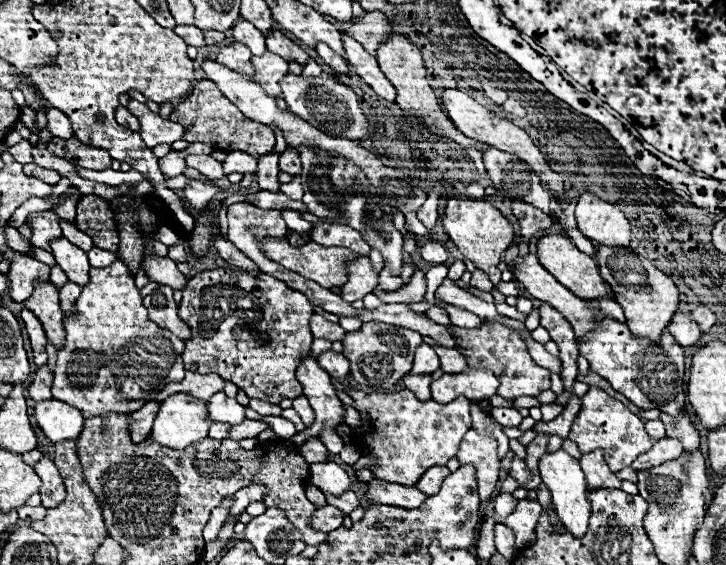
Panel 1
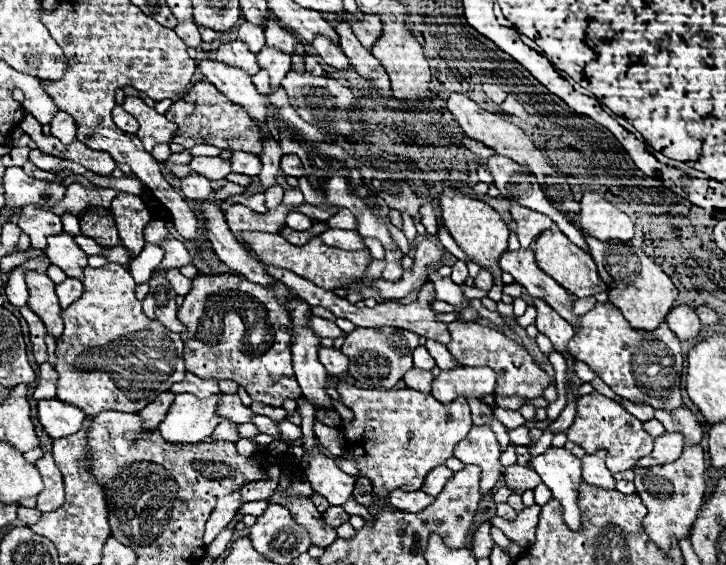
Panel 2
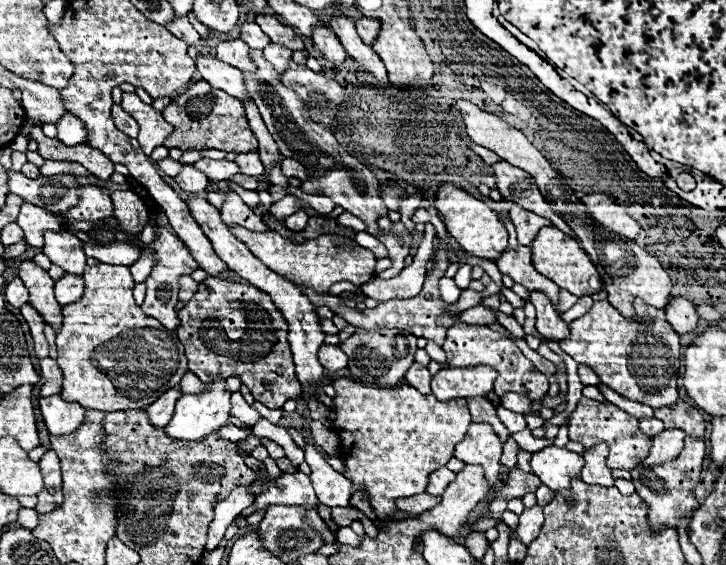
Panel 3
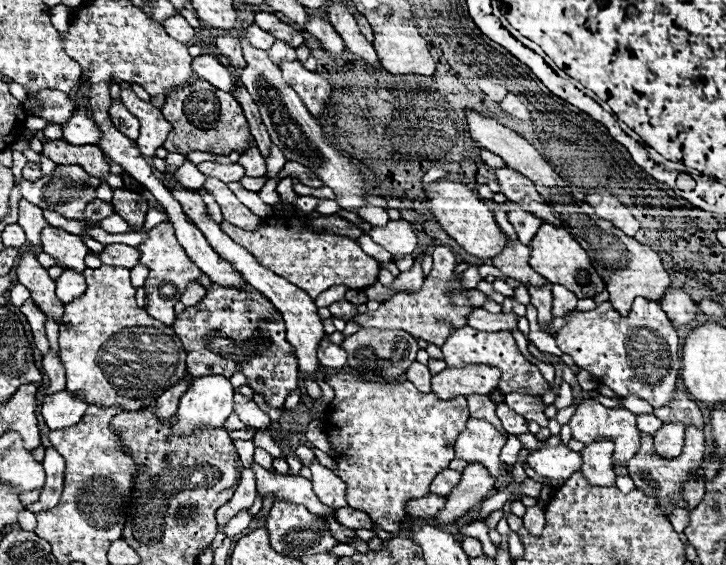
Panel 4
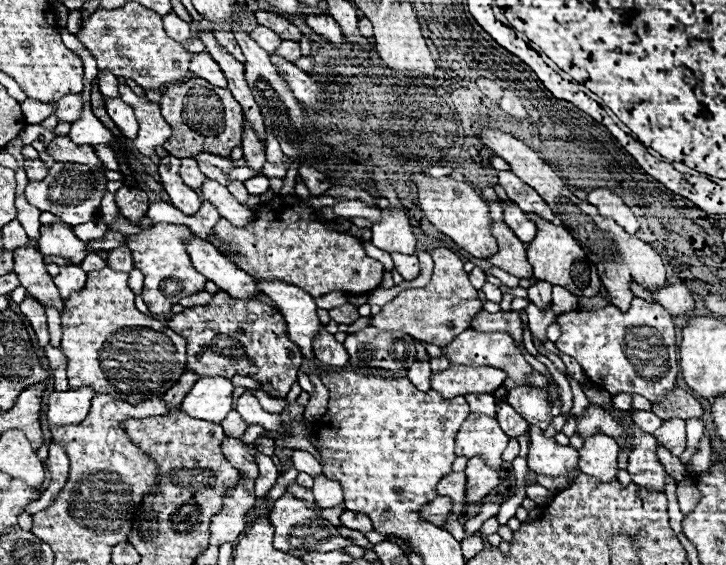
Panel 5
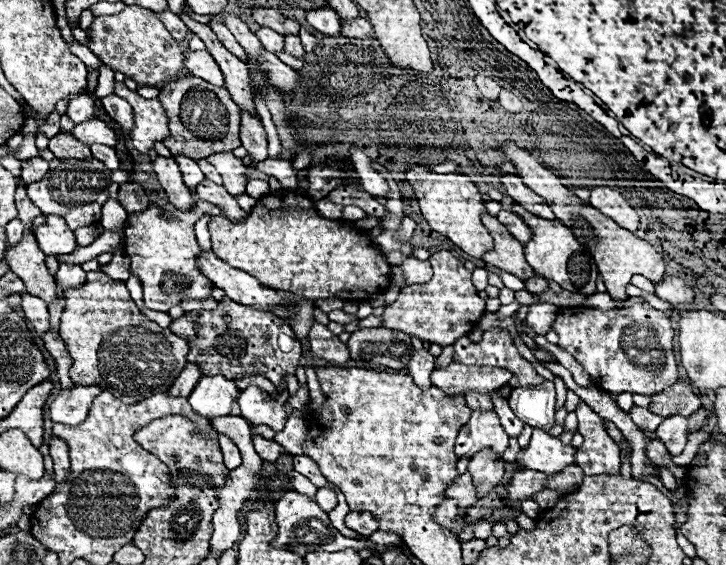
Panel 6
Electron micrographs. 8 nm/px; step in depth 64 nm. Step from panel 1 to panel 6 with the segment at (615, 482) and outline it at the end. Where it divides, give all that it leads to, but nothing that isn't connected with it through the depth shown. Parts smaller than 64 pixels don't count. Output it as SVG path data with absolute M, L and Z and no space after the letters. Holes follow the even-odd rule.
M580 400L574 410L578 416L578 432L584 436L584 444L576 450L576 464L584 470L586 476L618 474L620 472L620 448L608 436L600 416Z

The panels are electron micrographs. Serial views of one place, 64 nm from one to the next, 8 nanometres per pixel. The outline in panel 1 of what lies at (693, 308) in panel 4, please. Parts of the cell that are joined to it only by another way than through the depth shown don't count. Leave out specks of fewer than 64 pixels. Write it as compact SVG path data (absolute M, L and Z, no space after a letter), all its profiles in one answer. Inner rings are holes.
M676 312L676 316L672 318L672 324L668 326L668 330L682 348L696 346L696 342L702 338L702 332L700 332L698 324L682 312Z

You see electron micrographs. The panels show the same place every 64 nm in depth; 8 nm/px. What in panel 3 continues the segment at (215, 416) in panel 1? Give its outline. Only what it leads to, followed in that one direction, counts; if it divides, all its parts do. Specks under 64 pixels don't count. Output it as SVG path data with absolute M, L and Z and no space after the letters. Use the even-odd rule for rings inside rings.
M234 392L234 394L230 396L230 404L232 404L230 416L238 418L244 426L254 426L254 424L262 418L250 404L246 404L246 400L242 398L240 392Z

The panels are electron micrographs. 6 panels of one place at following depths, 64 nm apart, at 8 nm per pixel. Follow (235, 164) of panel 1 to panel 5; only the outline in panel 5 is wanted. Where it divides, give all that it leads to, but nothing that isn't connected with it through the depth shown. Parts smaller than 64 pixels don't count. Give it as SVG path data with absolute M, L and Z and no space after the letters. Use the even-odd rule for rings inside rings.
M246 124L246 130L244 130L242 150L244 150L246 166L252 168L254 174L262 174L262 166L266 162L266 154L264 154L264 146L260 144L260 140L256 140L256 134L252 134L250 124Z

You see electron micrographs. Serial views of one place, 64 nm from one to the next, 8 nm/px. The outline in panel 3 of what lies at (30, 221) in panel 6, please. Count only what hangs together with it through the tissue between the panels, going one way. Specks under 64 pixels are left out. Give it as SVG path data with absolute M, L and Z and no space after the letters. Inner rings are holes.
M24 202L22 208L20 208L20 216L16 220L16 224L24 230L24 236L26 236L26 242L34 248L42 248L44 246L44 238L42 234L46 230L52 230L52 232L58 232L62 230L62 224L56 220L56 216L40 206L34 206L34 204L28 204Z

